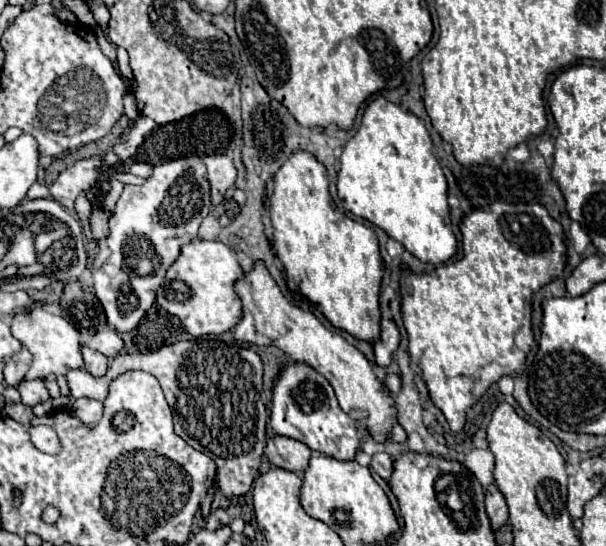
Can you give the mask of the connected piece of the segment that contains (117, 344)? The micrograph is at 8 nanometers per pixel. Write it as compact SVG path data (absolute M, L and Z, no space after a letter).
M105 328L105 330L95 332L91 336L91 340L87 344L83 344L83 346L89 346L89 348L93 348L93 350L109 356L109 358L115 358L123 350L123 340L115 330Z

